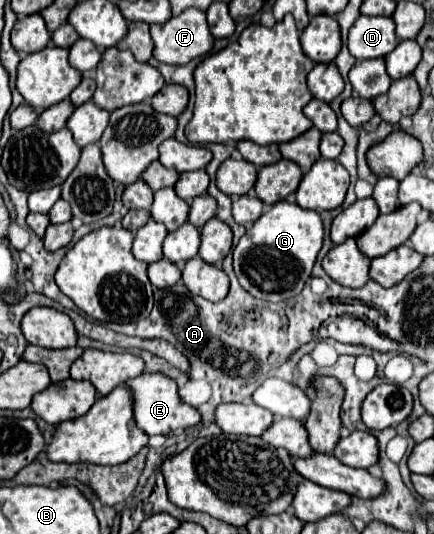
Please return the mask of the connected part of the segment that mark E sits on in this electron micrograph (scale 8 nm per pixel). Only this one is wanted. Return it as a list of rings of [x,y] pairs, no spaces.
[[[144,372],[142,376],[126,382],[126,386],[134,394],[134,418],[140,430],[144,430],[148,436],[162,434],[168,436],[170,432],[176,432],[178,428],[192,428],[200,424],[200,412],[188,404],[184,404],[178,396],[176,382],[164,374],[152,374]]]

